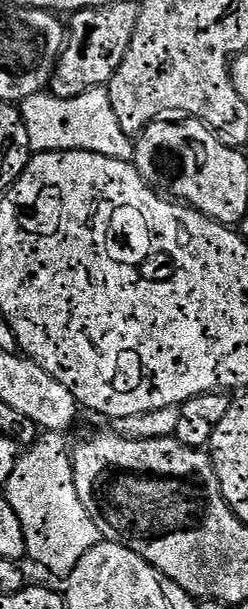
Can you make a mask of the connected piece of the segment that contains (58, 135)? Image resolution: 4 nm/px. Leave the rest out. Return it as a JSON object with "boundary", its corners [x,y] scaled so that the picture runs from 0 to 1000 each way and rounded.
{"boundary":[[[435,144],[371,146],[286,163],[238,163],[194,149],[169,149],[81,167],[77,177],[109,209],[117,243],[137,253],[331,245],[339,251],[395,251],[484,264],[536,263],[540,227],[480,209]]]}

